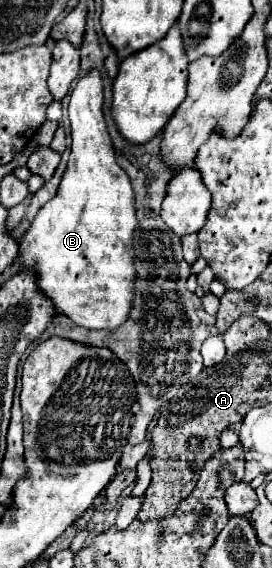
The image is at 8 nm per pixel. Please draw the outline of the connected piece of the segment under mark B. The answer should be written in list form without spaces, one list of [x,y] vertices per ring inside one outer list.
[[[94,68],[94,72],[86,72],[86,76],[78,80],[70,96],[68,114],[72,126],[72,152],[60,188],[56,196],[40,208],[30,230],[20,238],[20,256],[16,260],[20,268],[36,268],[40,290],[50,296],[58,312],[66,314],[70,320],[90,330],[114,330],[128,320],[134,302],[134,280],[138,278],[134,272],[134,232],[138,228],[134,190],[130,178],[116,162],[108,124],[102,116],[102,100],[102,74],[98,72],[98,68]]]

